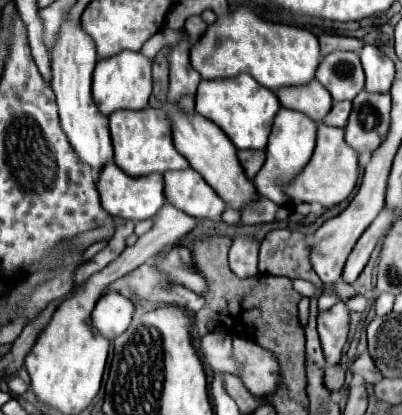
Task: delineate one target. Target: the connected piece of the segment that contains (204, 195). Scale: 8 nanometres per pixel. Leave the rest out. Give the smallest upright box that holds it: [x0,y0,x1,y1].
[164,167,226,219]

